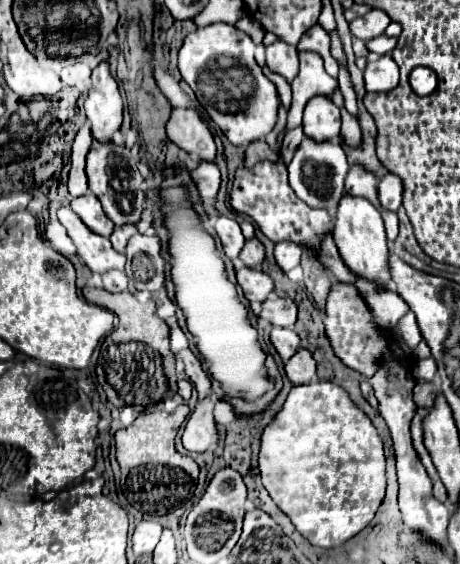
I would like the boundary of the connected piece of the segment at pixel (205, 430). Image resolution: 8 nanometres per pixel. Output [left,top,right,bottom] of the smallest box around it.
[182,401,220,453]

